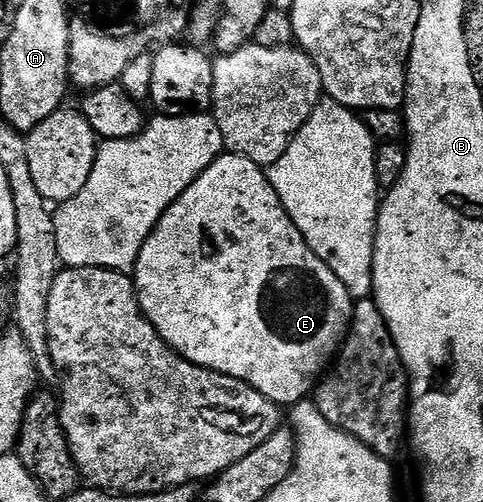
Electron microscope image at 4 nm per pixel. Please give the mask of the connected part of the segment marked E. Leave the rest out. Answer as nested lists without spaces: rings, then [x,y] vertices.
[[[227,152],[221,154],[218,160],[214,160],[214,164],[207,166],[194,180],[194,184],[190,184],[190,188],[186,188],[186,192],[182,192],[182,196],[178,196],[174,204],[170,204],[162,220],[158,220],[154,232],[150,232],[146,244],[142,244],[142,252],[134,267],[134,281],[138,304],[146,320],[154,324],[158,336],[162,336],[162,340],[166,340],[166,344],[170,344],[174,352],[190,360],[190,364],[198,364],[202,368],[210,368],[226,376],[234,376],[234,380],[250,384],[250,388],[262,392],[266,400],[275,402],[281,408],[292,406],[315,391],[322,375],[335,359],[340,343],[348,333],[348,325],[352,322],[354,299],[348,293],[346,284],[342,284],[342,280],[338,280],[338,276],[334,276],[334,272],[330,272],[330,268],[322,264],[318,256],[314,256],[302,232],[298,232],[294,220],[290,220],[286,208],[282,208],[282,200],[278,200],[278,192],[274,192],[265,167],[254,164],[254,160],[246,160],[246,156]]]

